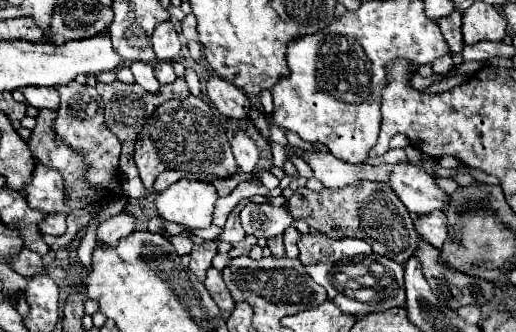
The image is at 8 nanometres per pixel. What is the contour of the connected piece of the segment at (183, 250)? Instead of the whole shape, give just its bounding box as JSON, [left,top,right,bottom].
[171,230,193,254]

